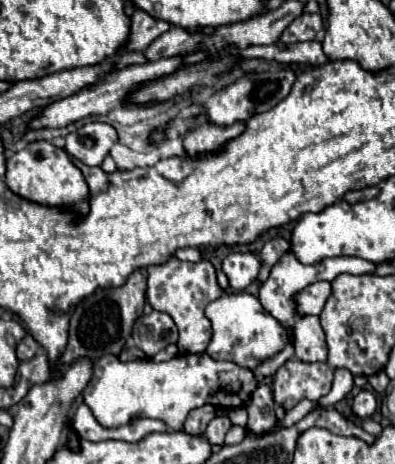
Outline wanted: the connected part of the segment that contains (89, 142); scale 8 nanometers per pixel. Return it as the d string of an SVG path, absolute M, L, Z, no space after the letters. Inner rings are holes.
M89 123L65 137L65 151L85 165L101 165L111 145L117 143L117 131L107 123Z

